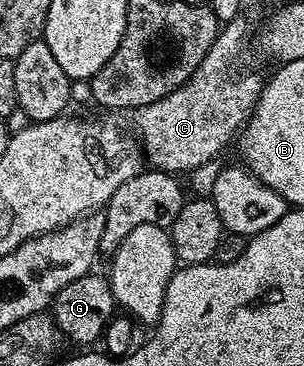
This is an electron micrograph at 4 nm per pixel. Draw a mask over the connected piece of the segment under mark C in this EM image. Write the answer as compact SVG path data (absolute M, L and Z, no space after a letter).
M238 17L220 28L217 40L189 82L167 97L132 112L136 138L143 144L144 158L158 171L193 171L209 163L229 142L240 136L261 100L263 79L255 72L233 75L233 59L237 59L251 43L251 31Z

